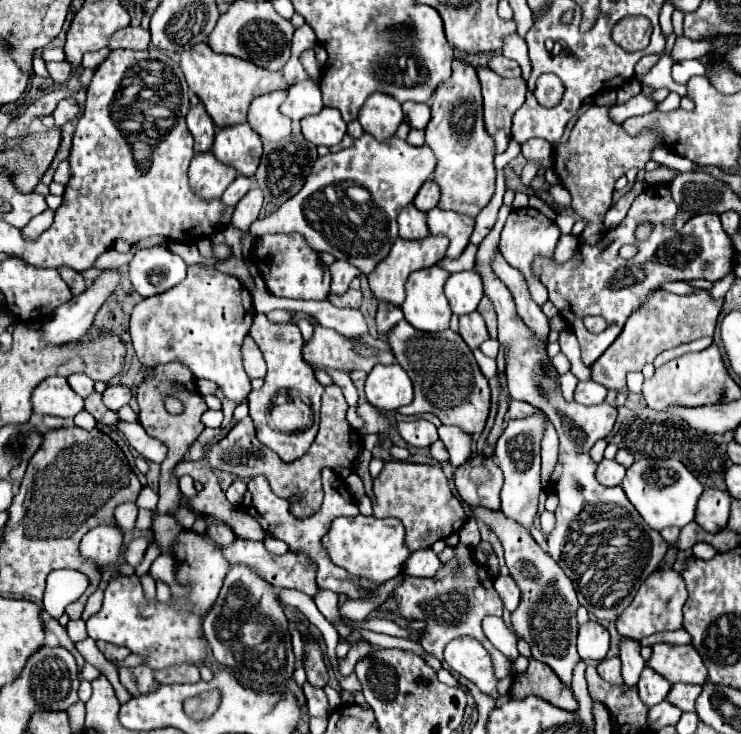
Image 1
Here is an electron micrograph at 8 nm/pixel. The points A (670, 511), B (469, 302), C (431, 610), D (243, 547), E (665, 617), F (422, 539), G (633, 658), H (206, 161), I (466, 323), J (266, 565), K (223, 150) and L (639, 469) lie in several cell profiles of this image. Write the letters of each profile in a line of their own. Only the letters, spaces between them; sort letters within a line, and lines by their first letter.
A L
B
C
D J
E
F
G
H
I
K

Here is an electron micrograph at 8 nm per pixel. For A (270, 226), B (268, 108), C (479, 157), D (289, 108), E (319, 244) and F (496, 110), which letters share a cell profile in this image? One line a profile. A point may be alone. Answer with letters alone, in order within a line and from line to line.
A E
B
C
D
F

